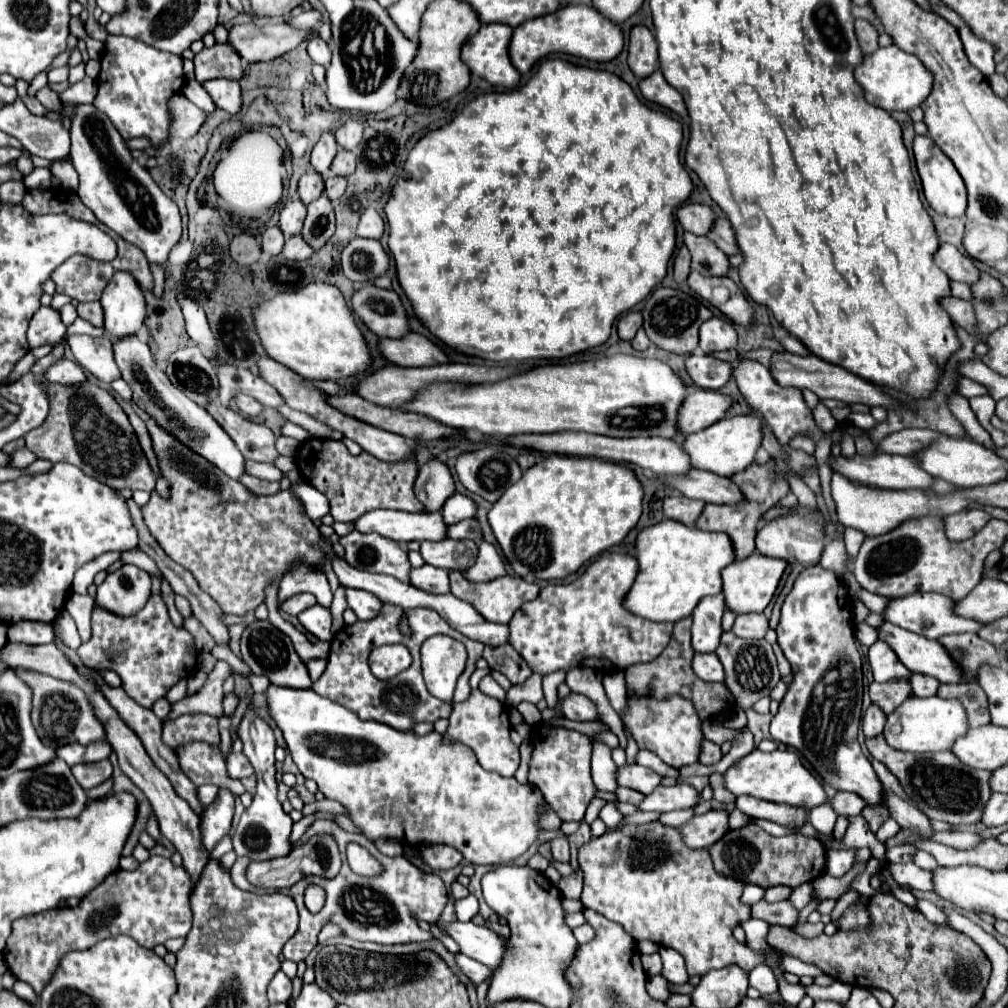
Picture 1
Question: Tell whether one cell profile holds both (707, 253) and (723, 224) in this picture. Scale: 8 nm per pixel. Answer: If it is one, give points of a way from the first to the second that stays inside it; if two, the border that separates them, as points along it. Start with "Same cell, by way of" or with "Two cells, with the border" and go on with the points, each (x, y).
Two cells, with the border (707, 236), (715, 243), (715, 246), (718, 246), (720, 249), (722, 249), (724, 253), (726, 253), (726, 255), (729, 256)

